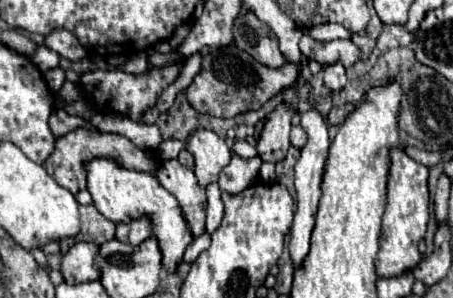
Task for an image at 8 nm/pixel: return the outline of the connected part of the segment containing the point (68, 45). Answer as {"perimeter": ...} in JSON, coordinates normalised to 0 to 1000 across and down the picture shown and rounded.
{"perimeter":[[[146,97],[115,104],[102,124],[102,158],[115,164],[119,178],[128,178],[141,198],[155,198],[155,205],[177,205],[177,198],[190,191],[190,164],[177,151],[168,117],[146,104]]]}

